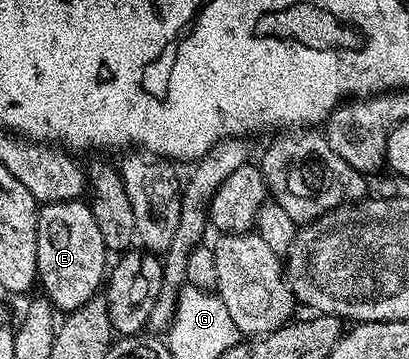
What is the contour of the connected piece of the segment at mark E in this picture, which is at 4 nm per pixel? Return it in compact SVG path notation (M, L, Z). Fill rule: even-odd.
M85 200L47 201L38 210L38 230L36 231L36 263L38 264L38 281L41 292L47 301L58 311L78 309L91 301L103 288L104 278L108 273L108 250L104 243L104 235L100 235L100 227L96 227L96 219L92 215L89 204Z

